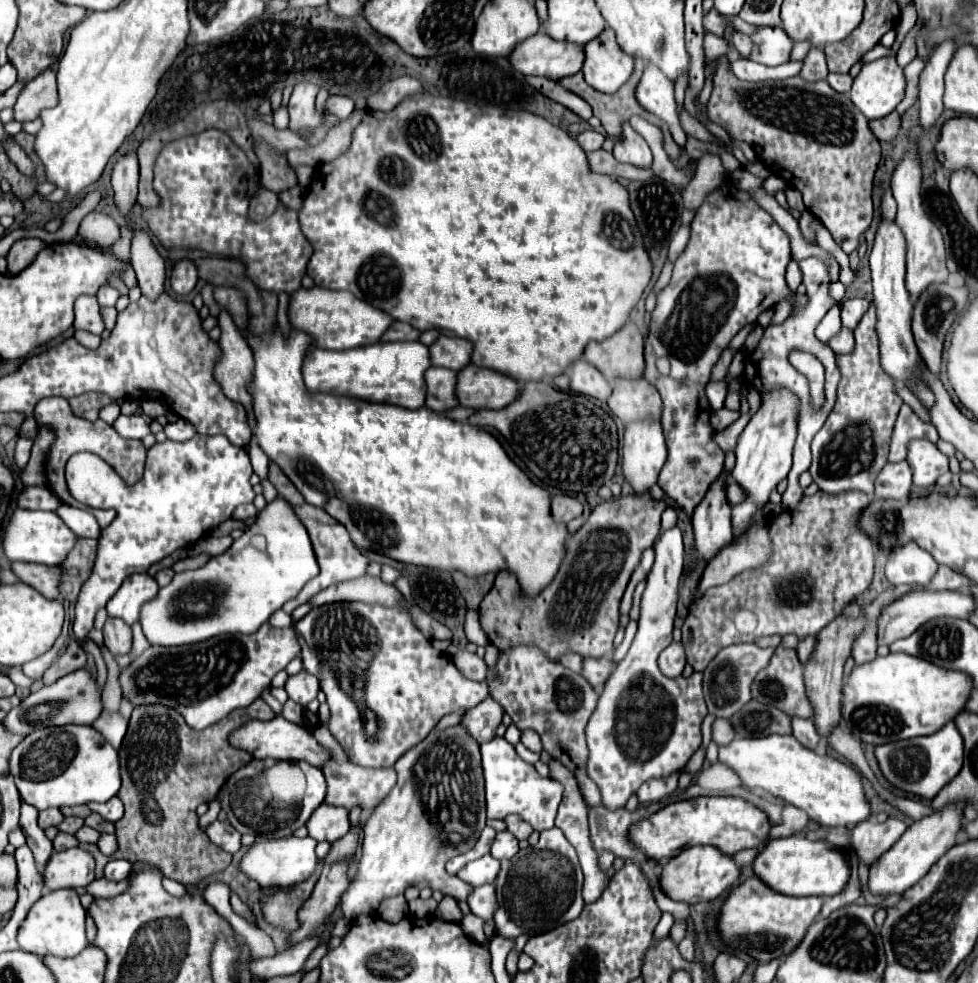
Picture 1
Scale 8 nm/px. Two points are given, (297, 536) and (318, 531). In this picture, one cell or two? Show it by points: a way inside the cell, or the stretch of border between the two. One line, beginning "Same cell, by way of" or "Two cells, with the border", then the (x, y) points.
Two cells, with the border (301, 591), (309, 581), (319, 576), (320, 567), (307, 529), (298, 520), (298, 517), (292, 510), (292, 506)

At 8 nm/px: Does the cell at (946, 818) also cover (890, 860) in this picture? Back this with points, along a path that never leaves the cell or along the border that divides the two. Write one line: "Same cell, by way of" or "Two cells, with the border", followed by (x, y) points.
Same cell, by way of (896, 861)

